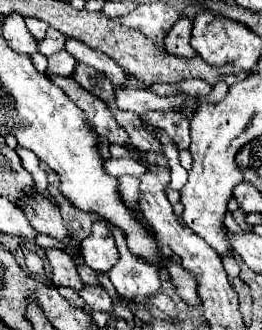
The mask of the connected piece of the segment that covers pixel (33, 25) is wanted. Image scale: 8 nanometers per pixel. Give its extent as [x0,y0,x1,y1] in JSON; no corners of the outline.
[25,17,47,41]

